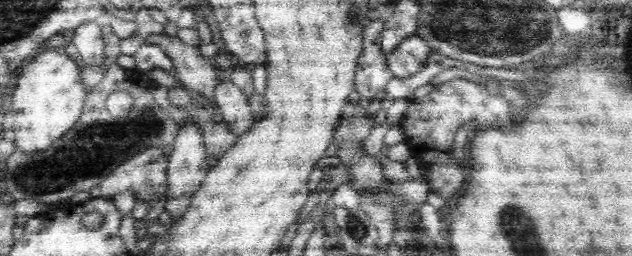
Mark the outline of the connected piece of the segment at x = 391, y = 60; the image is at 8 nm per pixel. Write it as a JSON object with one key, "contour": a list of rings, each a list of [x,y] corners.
{"contour":[[[412,35],[385,57],[386,65],[398,78],[415,74],[424,65],[430,50],[422,36]]]}

